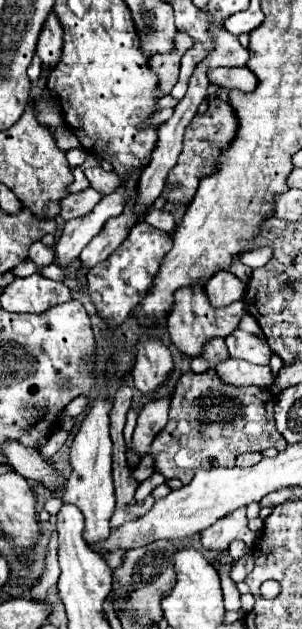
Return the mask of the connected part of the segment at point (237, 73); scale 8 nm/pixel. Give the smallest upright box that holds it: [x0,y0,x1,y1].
[209,68,257,92]

